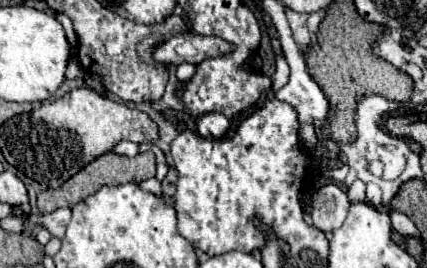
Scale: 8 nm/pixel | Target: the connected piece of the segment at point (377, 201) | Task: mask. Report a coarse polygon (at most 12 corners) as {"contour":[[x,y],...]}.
{"contour":[[374,183],[366,185],[365,202],[381,205],[382,192]]}

